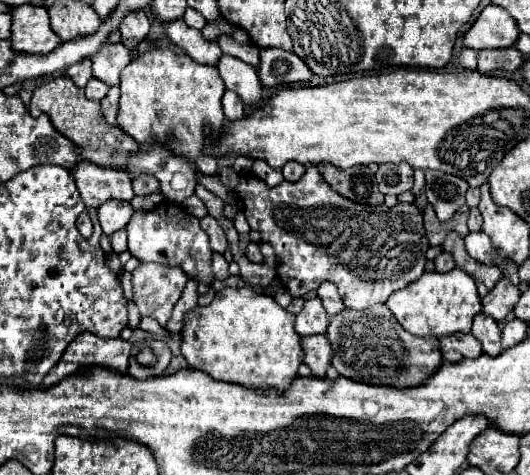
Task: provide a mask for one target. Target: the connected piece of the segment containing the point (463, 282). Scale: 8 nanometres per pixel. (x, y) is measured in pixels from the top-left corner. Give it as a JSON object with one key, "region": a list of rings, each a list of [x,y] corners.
{"region":[[[452,269],[448,273],[424,273],[416,283],[404,287],[404,291],[396,291],[396,295],[390,295],[386,305],[400,321],[400,325],[408,333],[418,337],[470,333],[472,319],[482,311],[474,279],[460,269]]]}

